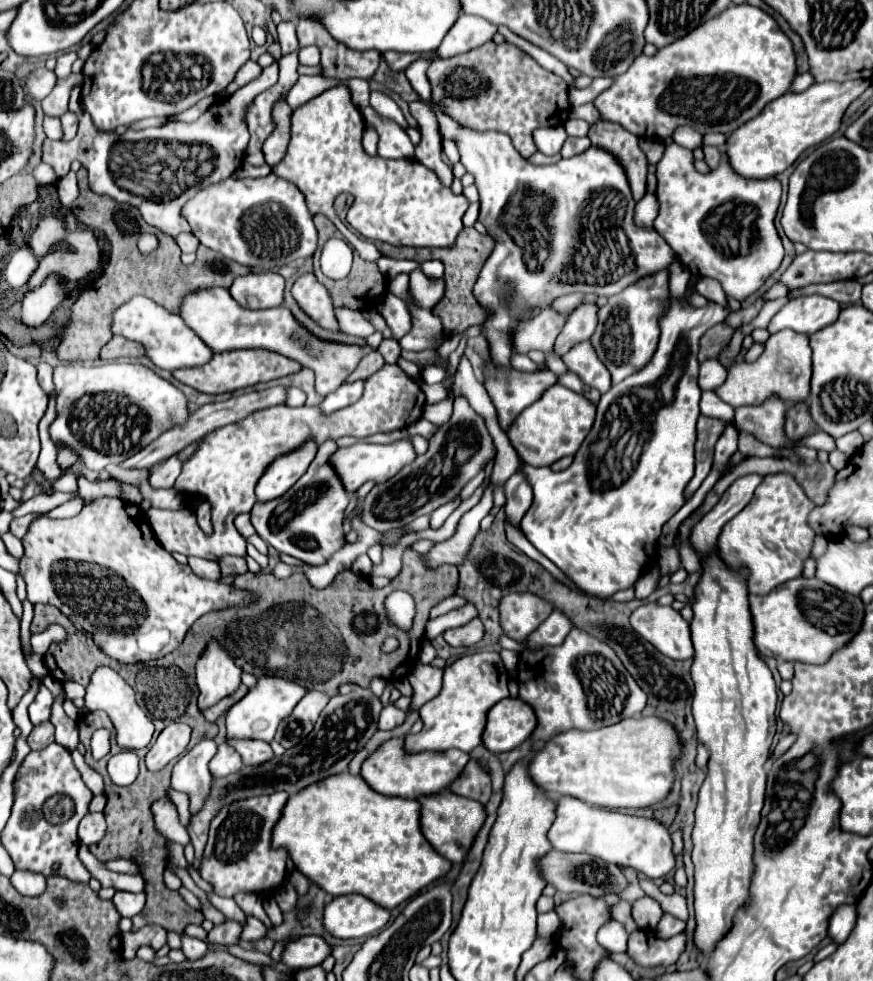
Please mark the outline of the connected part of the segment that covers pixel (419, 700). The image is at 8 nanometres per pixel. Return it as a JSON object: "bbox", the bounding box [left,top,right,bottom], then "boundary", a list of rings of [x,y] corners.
{"bbox":[406,664,442,714],"boundary":[[[416,664],[408,676],[406,676],[412,684],[412,702],[410,708],[406,710],[406,714],[412,714],[414,710],[418,710],[424,702],[432,700],[442,686],[442,670],[440,668],[432,668],[428,664]]]}

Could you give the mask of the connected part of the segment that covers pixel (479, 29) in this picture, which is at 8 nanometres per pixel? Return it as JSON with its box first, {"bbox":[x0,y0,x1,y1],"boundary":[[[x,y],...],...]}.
{"bbox":[436,14,496,56],"boundary":[[[462,14],[446,34],[442,44],[436,48],[436,56],[454,56],[454,54],[470,52],[492,40],[494,34],[496,28],[490,22],[478,16]]]}

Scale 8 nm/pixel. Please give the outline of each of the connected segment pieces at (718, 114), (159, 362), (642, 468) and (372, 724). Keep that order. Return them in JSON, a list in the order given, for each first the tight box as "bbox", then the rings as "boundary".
[{"bbox":[594,4,796,138],"boundary":[[[740,4],[730,6],[684,38],[660,48],[654,56],[640,54],[624,74],[616,76],[614,84],[604,90],[594,104],[604,120],[618,122],[628,132],[642,138],[670,138],[674,128],[680,124],[692,126],[700,134],[730,134],[744,122],[756,118],[766,104],[786,94],[796,78],[796,70],[796,52],[790,38],[776,26],[776,20],[756,6]]]},{"bbox":[112,296,214,372],"boundary":[[[134,296],[130,302],[126,302],[114,312],[112,332],[144,344],[146,356],[156,366],[172,372],[180,368],[190,368],[190,366],[204,366],[214,356],[214,350],[210,346],[204,346],[204,342],[196,334],[192,334],[188,326],[184,326],[184,320],[180,318],[180,314],[168,312],[166,308],[162,308],[160,304],[156,304],[146,296]]]},{"bbox":[520,298,728,598],"boundary":[[[670,298],[668,304],[664,306],[664,312],[662,316],[658,318],[658,324],[660,324],[660,344],[658,344],[658,350],[656,354],[652,356],[652,360],[642,368],[638,370],[636,374],[632,374],[632,378],[626,378],[622,380],[620,384],[612,386],[606,394],[602,394],[602,404],[598,402],[598,414],[596,414],[596,422],[590,430],[590,434],[586,436],[586,440],[582,442],[580,450],[576,452],[574,456],[574,462],[562,470],[562,472],[554,472],[550,470],[550,467],[536,467],[536,466],[524,466],[524,474],[528,476],[528,482],[534,490],[534,502],[532,506],[528,508],[528,512],[524,514],[522,522],[520,522],[520,528],[522,532],[526,534],[526,538],[532,542],[532,546],[542,552],[550,562],[554,562],[574,584],[576,588],[580,588],[582,592],[590,594],[590,596],[598,596],[598,598],[610,598],[614,592],[618,590],[626,590],[626,588],[632,588],[636,578],[640,576],[640,572],[644,570],[644,566],[652,560],[654,554],[658,554],[658,536],[660,536],[660,530],[664,526],[664,522],[676,514],[682,504],[686,502],[682,492],[684,492],[684,486],[690,482],[692,474],[694,474],[694,442],[696,442],[696,420],[700,416],[700,410],[698,410],[698,402],[700,402],[700,386],[698,386],[698,348],[700,348],[700,338],[704,336],[704,332],[718,324],[718,322],[724,322],[724,318],[728,316],[728,310],[724,310],[722,306],[718,304],[708,304],[706,308],[696,308],[692,304],[686,304],[684,298]]]},{"bbox":[188,686,382,860],"boundary":[[[354,686],[354,690],[350,694],[330,698],[330,702],[322,710],[312,734],[308,734],[308,738],[304,738],[304,742],[296,744],[294,748],[286,750],[282,756],[276,756],[258,768],[244,768],[242,772],[232,774],[228,778],[216,778],[210,798],[206,800],[200,814],[192,816],[190,826],[188,826],[192,846],[196,848],[198,858],[202,860],[202,854],[204,854],[204,842],[208,840],[208,824],[222,806],[242,800],[242,798],[258,796],[258,794],[272,794],[274,790],[286,790],[290,794],[296,794],[298,790],[314,784],[314,782],[320,782],[322,778],[346,772],[348,762],[354,758],[354,754],[360,752],[364,748],[364,744],[368,742],[368,738],[378,730],[376,722],[378,722],[380,710],[382,710],[382,704],[378,698],[372,696],[370,690]]]}]

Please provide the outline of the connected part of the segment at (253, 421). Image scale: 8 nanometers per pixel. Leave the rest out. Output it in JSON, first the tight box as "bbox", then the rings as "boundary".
{"bbox":[148,364,426,562],"boundary":[[[384,364],[376,374],[366,380],[364,394],[356,404],[336,410],[332,414],[320,412],[318,406],[272,406],[266,410],[258,410],[240,422],[228,424],[206,434],[198,450],[184,464],[182,479],[176,480],[174,488],[181,493],[208,496],[208,502],[212,504],[214,532],[207,536],[198,526],[196,514],[187,507],[178,511],[150,508],[148,523],[154,530],[156,540],[168,552],[200,556],[214,562],[228,554],[246,556],[246,540],[234,528],[234,516],[252,510],[252,506],[256,504],[256,482],[264,476],[264,470],[268,470],[268,466],[276,458],[298,450],[300,446],[304,446],[304,442],[310,440],[316,442],[316,446],[322,446],[322,442],[328,438],[366,438],[376,432],[392,432],[404,428],[422,418],[424,402],[426,398],[418,382],[406,376],[406,372],[398,364]]]}

